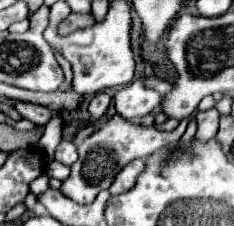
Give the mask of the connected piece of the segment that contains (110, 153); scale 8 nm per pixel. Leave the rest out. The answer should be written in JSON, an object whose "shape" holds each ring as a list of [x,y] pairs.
{"shape":[[[120,114],[110,116],[92,136],[88,136],[78,146],[78,160],[72,166],[70,178],[62,182],[62,194],[72,198],[78,204],[92,204],[98,192],[108,190],[110,184],[116,178],[116,170],[120,172],[126,164],[130,164],[136,158],[150,158],[158,150],[176,144],[186,130],[186,122],[180,122],[176,130],[164,132],[154,126],[142,126],[140,122],[130,122],[122,118]]]}

